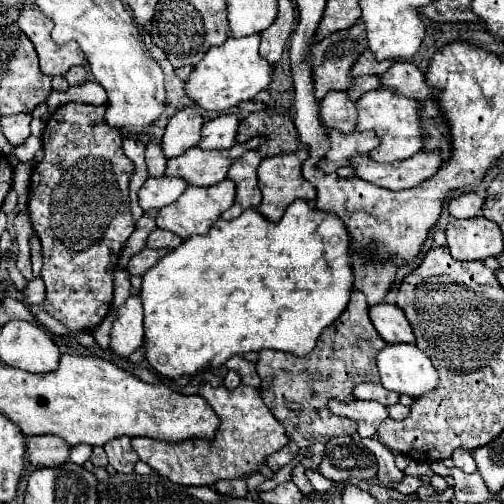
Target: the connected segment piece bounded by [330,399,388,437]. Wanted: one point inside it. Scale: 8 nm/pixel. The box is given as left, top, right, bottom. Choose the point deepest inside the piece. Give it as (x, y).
(368, 414)

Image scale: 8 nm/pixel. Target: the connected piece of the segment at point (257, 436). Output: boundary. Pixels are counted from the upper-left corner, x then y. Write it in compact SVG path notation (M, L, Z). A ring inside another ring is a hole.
M202 383L200 395L212 405L216 415L220 417L220 427L212 441L188 439L182 443L166 443L166 441L154 441L148 437L132 439L132 447L136 449L138 457L154 471L158 471L162 477L186 487L188 485L210 487L220 479L238 479L238 477L248 477L252 473L258 473L260 465L266 463L268 455L288 445L288 435L284 427L276 421L276 417L264 405L258 389L240 385L234 391L228 391L224 385L214 389L212 385Z

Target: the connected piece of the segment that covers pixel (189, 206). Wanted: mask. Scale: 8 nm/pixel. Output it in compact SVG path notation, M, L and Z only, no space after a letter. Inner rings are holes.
M224 179L212 187L186 187L186 191L172 203L166 205L164 209L158 211L156 215L156 227L158 229L166 229L172 231L176 235L180 235L182 239L188 239L192 235L204 235L208 233L208 229L212 227L212 223L226 211L232 207L234 203L234 193L236 187L230 179Z

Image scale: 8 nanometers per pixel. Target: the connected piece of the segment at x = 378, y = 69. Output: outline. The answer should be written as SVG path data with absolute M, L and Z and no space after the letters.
M364 51L352 65L352 77L356 75L382 75L394 61L376 61L372 51Z

